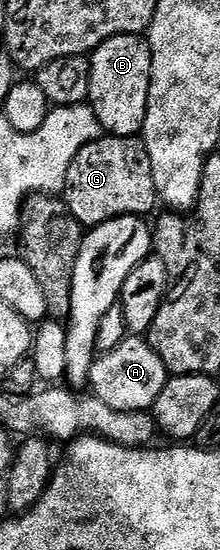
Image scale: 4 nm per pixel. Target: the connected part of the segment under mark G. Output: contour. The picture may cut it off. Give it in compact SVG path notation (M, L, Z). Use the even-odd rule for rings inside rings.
M102 136L84 146L75 156L75 160L71 160L71 168L67 168L63 201L67 204L71 216L79 220L82 228L92 228L107 220L115 220L128 214L149 216L149 213L159 206L159 199L155 188L155 176L151 176L151 156L147 156L144 141L137 136L132 138Z

